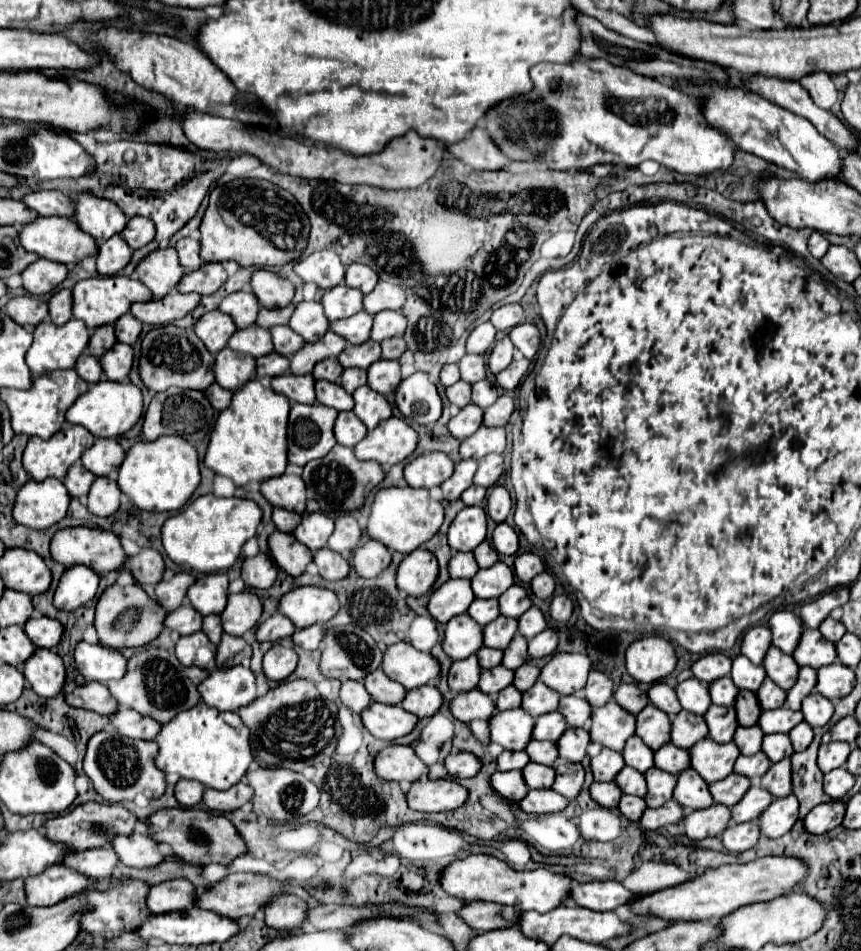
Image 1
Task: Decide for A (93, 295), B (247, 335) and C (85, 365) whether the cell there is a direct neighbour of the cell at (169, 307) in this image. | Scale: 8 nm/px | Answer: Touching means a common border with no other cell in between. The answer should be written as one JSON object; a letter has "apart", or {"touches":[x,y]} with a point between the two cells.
{"A":{"touches":[139,301]},"B":"apart","C":"apart"}

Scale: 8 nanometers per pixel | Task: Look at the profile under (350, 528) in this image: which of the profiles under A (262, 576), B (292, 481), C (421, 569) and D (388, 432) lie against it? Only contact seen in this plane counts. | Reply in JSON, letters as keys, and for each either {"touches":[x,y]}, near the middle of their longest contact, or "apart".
{"A":"apart","B":"apart","C":"apart","D":"apart"}

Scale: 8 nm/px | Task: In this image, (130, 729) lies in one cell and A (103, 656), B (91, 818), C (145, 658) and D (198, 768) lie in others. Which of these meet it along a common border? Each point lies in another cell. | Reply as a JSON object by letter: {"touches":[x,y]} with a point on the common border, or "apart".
{"A":"apart","B":"apart","C":{"touches":[141,713]},"D":{"touches":[158,732]}}

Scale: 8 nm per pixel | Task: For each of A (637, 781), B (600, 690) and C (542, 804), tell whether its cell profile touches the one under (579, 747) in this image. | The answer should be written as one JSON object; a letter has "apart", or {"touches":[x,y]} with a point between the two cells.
{"A":"apart","B":"apart","C":"apart"}

